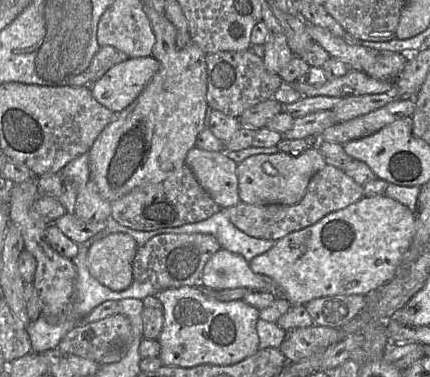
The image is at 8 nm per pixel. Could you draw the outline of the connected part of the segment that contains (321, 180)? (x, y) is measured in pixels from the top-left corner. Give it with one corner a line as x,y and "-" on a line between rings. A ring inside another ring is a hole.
326,165
310,180
303,199
295,205
250,205
240,202
229,208
232,224
245,234
264,240
277,241
286,235
311,226
326,215
341,210
365,197
358,184
342,169

